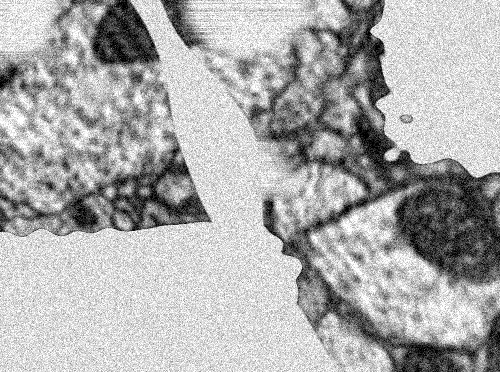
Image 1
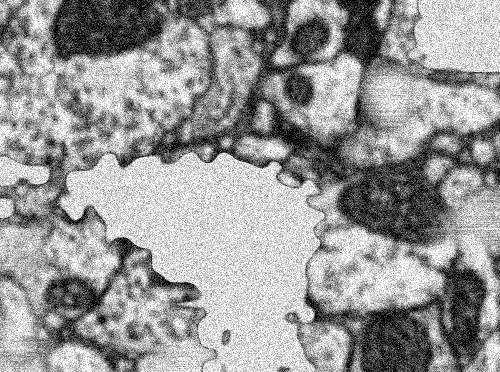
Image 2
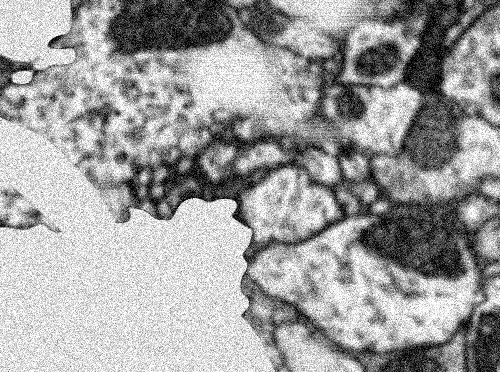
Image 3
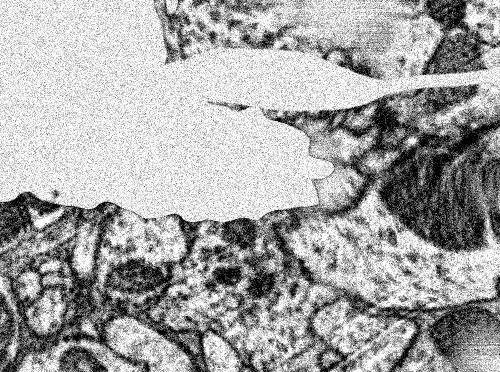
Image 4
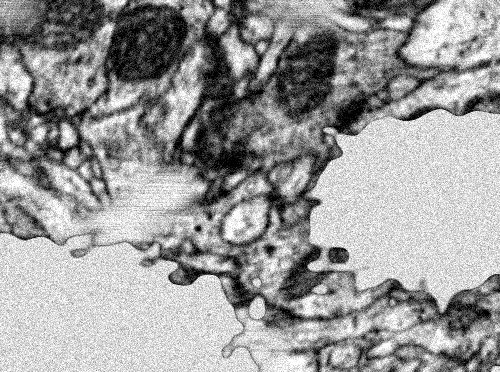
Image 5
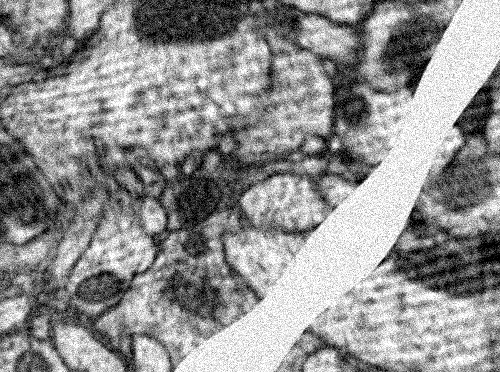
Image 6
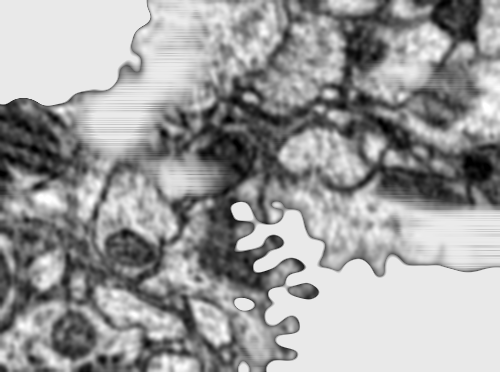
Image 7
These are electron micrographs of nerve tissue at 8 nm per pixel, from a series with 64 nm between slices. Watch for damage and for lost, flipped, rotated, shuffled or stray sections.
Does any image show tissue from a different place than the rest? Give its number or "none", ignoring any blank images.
5

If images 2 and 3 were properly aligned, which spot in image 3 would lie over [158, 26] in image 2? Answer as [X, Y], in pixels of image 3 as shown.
[222, 32]

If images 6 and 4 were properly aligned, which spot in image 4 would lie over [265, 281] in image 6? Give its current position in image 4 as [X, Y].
[317, 262]

